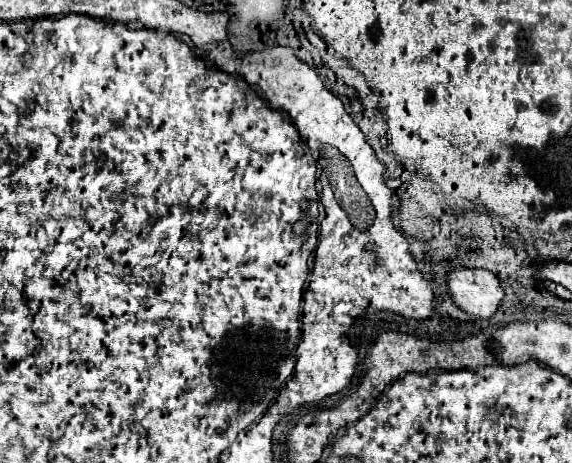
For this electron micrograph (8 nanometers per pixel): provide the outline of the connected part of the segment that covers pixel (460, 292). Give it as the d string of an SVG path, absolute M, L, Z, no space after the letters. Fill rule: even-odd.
M457 266L447 272L445 282L453 302L477 318L493 316L503 298L503 288L489 270Z

